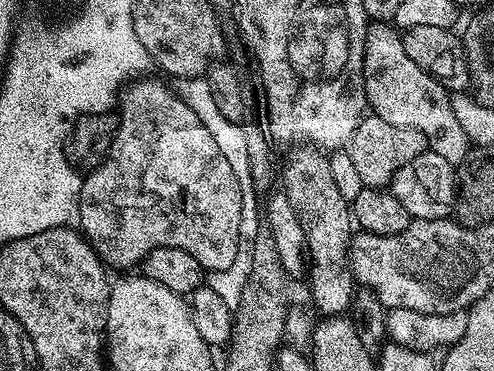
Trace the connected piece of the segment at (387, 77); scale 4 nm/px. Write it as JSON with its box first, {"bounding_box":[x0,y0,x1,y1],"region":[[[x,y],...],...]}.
{"bounding_box":[362,32,469,166],"region":[[[369,32],[362,42],[362,73],[364,69],[364,93],[372,104],[371,112],[387,123],[400,129],[413,129],[429,141],[431,152],[459,166],[468,154],[469,142],[455,117],[449,114],[446,90],[418,63],[414,63],[404,50],[404,38],[399,32]]]}

